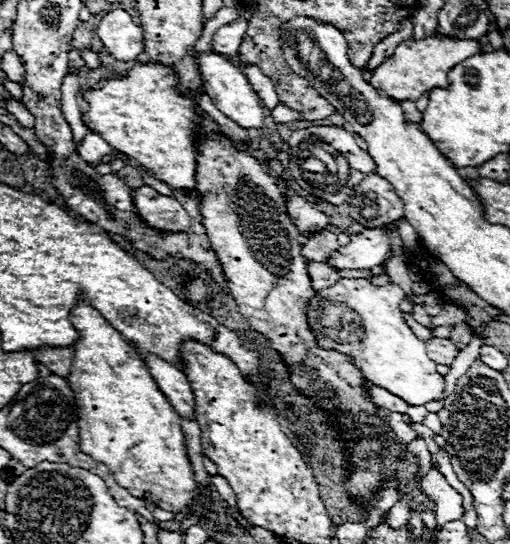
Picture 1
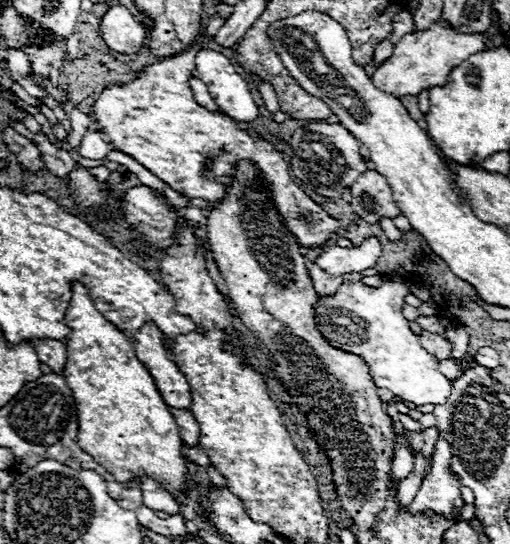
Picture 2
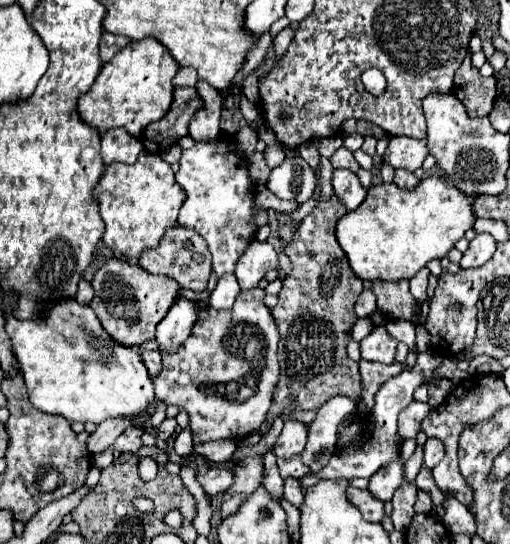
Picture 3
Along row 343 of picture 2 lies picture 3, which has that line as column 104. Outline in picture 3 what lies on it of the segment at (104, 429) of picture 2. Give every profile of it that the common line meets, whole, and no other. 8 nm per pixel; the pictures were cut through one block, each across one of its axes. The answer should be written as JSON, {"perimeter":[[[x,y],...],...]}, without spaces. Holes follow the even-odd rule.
{"perimeter":[[[156,38],[130,42],[102,66],[92,88],[80,96],[78,112],[82,120],[94,124],[100,132],[120,126],[132,132],[132,136],[140,136],[150,122],[160,120],[164,112],[168,112],[174,100],[172,78],[178,70],[180,66],[176,64],[168,48],[164,48],[164,44],[160,44]]]}

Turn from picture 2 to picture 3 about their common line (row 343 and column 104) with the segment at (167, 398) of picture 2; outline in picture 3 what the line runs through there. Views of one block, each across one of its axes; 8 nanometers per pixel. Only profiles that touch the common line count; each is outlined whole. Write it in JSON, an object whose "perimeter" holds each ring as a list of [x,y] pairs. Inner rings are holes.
{"perimeter":[[[112,128],[102,134],[102,160],[104,164],[110,162],[124,162],[134,164],[144,150],[142,142],[132,134],[124,132],[124,128]]]}

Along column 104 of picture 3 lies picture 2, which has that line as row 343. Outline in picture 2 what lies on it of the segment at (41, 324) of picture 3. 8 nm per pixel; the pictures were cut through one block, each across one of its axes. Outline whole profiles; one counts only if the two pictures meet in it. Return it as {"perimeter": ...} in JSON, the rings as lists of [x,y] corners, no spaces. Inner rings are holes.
{"perimeter":[[[386,280],[380,288],[370,288],[362,282],[344,282],[334,298],[318,300],[316,318],[320,332],[330,344],[336,344],[336,348],[364,356],[378,388],[386,388],[394,396],[416,406],[446,404],[452,384],[438,370],[440,360],[420,346],[418,336],[410,330],[408,320],[402,316],[404,296],[408,294],[410,290],[406,286],[390,280]]]}

